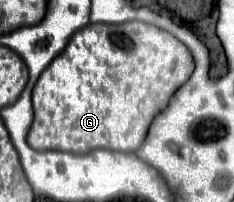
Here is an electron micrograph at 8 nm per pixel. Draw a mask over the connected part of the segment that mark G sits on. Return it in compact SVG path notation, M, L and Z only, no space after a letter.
M128 21L122 25L98 25L98 23L90 23L84 29L80 29L68 43L68 47L50 63L50 67L44 71L44 75L40 75L34 91L32 91L32 103L34 103L34 123L30 127L28 133L28 145L36 151L42 153L54 153L54 155L88 155L92 153L92 169L96 169L96 179L100 175L100 149L108 149L108 151L122 151L122 153L134 153L140 149L140 145L144 143L146 135L148 135L148 127L152 125L152 119L156 115L160 115L160 111L164 111L164 107L170 103L172 95L190 79L192 75L192 67L194 67L194 59L192 53L188 51L188 47L184 47L172 33L156 27L156 25L148 25L142 21Z

